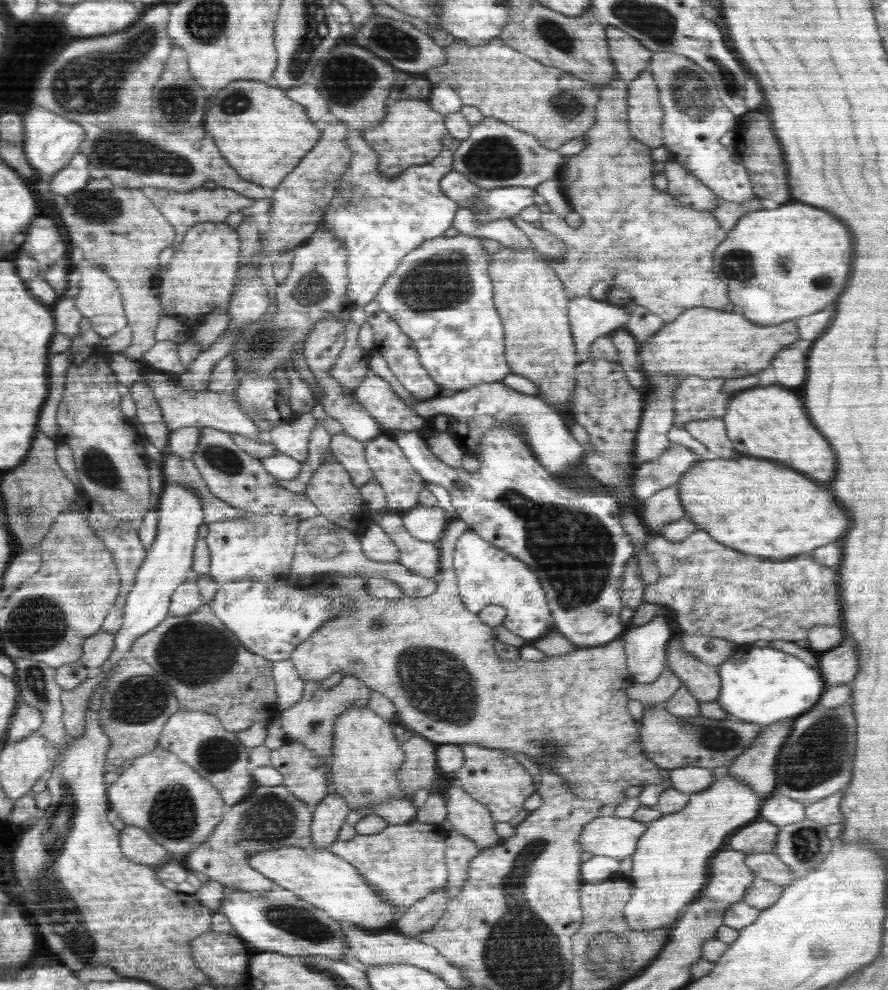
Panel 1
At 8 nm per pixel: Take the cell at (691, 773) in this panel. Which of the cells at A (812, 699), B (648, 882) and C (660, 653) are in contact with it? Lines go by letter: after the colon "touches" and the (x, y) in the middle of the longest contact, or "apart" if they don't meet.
A: apart
B: touches (709, 786)
C: apart

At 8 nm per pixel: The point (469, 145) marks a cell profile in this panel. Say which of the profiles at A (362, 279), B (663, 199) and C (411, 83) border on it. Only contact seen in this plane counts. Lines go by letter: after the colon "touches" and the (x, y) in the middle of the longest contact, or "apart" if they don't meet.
A: touches (453, 155)
B: touches (561, 169)
C: apart

